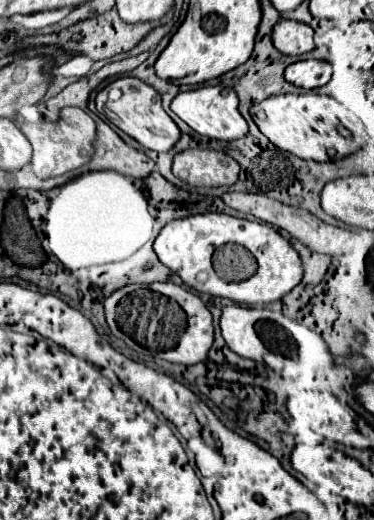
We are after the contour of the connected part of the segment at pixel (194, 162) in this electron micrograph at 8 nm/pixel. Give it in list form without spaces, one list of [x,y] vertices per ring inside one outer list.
[[[197,148],[175,154],[173,174],[189,186],[231,186],[239,176],[239,166],[225,152]]]

